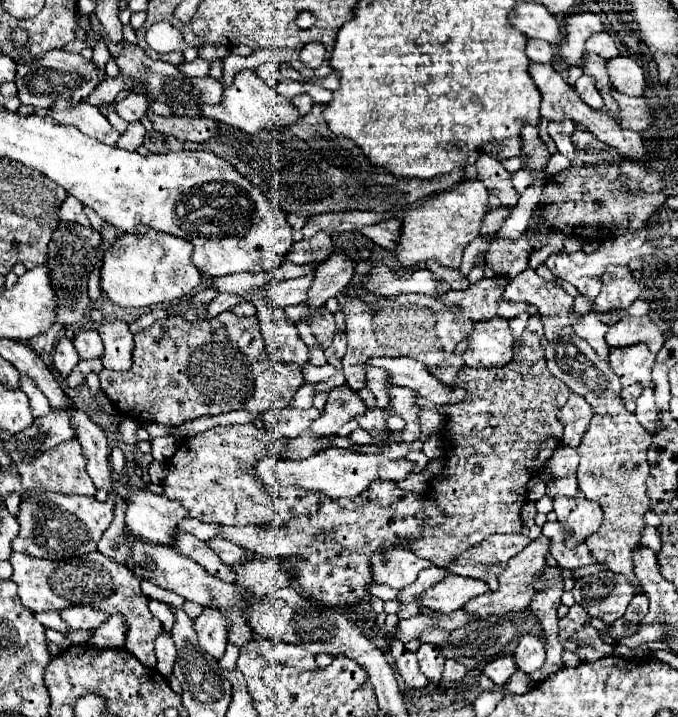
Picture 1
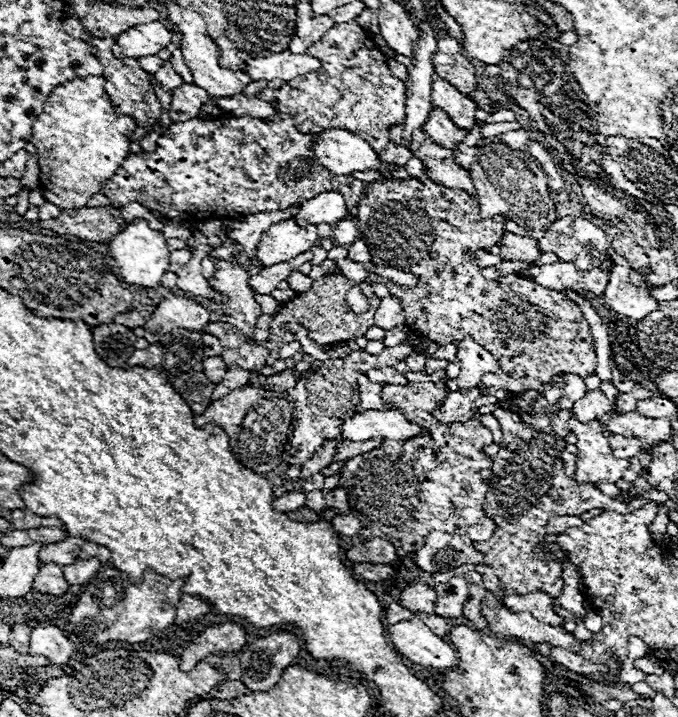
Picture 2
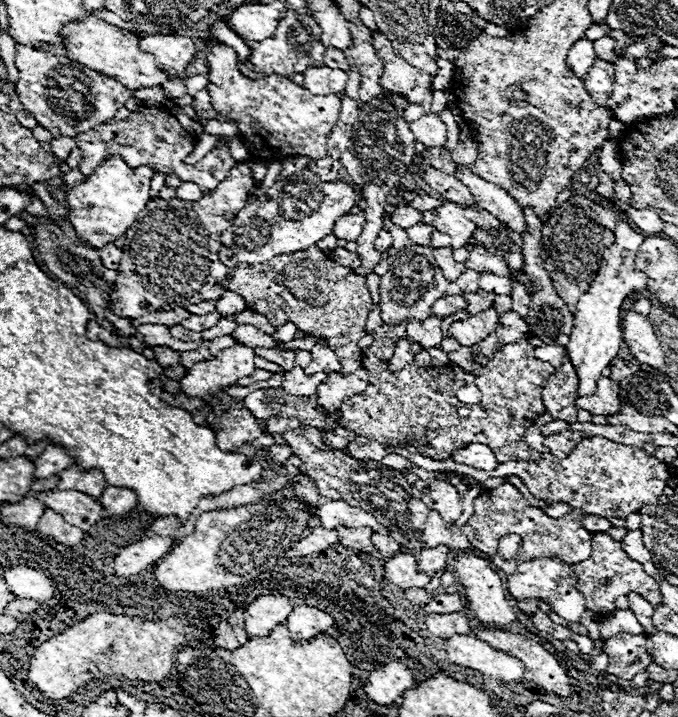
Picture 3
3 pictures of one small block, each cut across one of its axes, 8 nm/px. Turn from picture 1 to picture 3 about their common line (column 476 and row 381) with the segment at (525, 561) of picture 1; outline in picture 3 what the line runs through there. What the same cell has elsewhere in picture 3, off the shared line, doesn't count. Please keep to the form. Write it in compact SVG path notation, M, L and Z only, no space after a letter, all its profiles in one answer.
M600 376L600 382L596 386L596 394L584 396L576 400L576 406L582 410L588 410L590 414L602 414L610 416L620 412L620 398L618 398L618 382L606 376Z

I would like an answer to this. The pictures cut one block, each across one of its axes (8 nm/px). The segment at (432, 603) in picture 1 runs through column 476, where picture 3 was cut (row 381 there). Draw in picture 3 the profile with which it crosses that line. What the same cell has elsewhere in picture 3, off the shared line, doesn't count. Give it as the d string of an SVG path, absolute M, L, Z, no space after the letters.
M624 216L618 218L614 242L604 250L604 262L600 264L598 276L594 278L590 290L580 296L576 314L574 314L574 330L570 334L570 342L566 346L568 358L576 368L580 388L578 394L586 396L596 390L596 380L602 376L602 370L612 364L612 360L618 354L620 344L624 342L624 330L622 330L622 304L632 292L644 292L648 286L644 272L634 272L634 258L644 242L644 236L634 232L632 226L626 222Z

